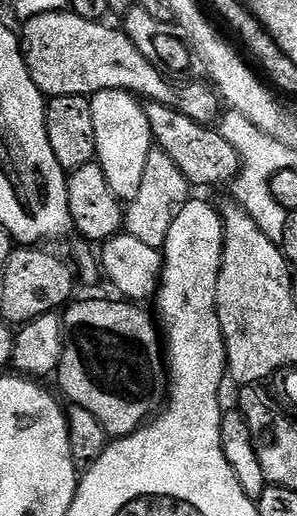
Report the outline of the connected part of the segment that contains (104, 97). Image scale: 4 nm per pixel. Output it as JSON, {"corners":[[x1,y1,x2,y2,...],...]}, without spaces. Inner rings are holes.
{"corners":[[103,90,91,97,91,114,95,121,95,160,100,164,103,174,107,174,107,186,111,186,118,200,133,200,135,194,139,194,147,158,155,147,151,122,147,122,145,104,132,92]]}

